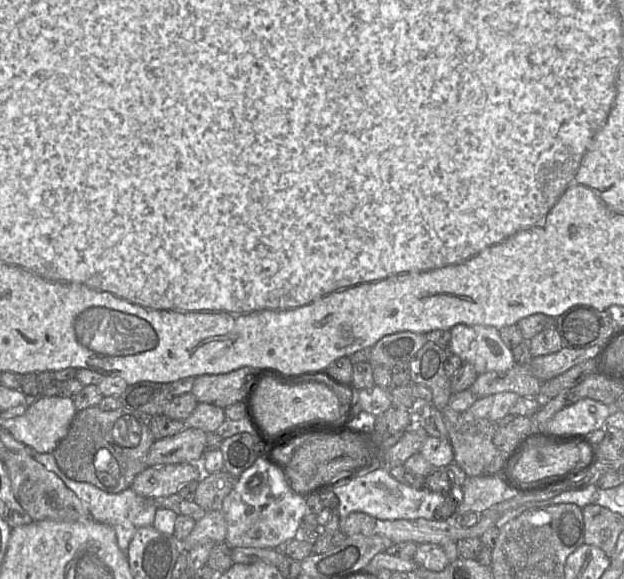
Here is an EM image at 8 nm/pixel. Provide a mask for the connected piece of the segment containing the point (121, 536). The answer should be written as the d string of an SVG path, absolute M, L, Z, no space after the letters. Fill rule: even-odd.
M26 446L25 451L37 462L41 463L48 471L53 472L67 488L72 490L80 500L87 504L94 521L107 524L115 530L117 545L122 552L127 552L129 544L139 528L153 525L157 510L153 503L155 498L139 496L131 487L116 494L107 493L90 483L69 479L59 469L52 453L38 453L29 446Z

